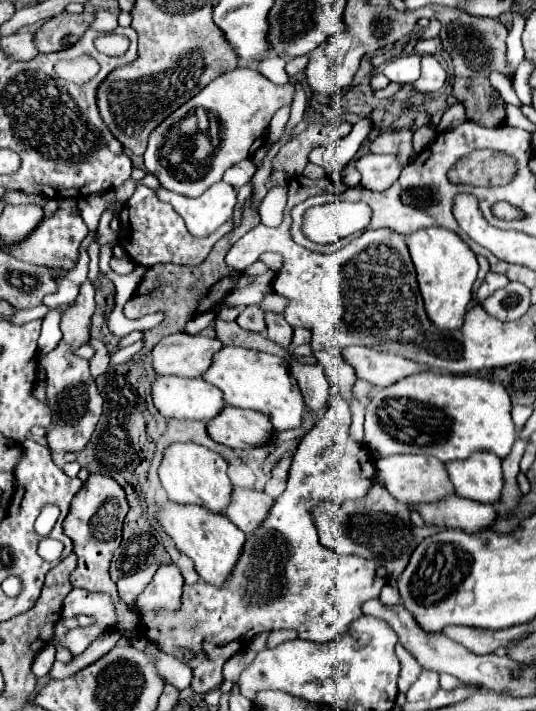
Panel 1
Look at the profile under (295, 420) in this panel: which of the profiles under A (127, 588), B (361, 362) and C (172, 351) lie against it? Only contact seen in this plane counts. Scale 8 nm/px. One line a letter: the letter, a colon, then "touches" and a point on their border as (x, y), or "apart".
A: apart
B: apart
C: touches (212, 361)

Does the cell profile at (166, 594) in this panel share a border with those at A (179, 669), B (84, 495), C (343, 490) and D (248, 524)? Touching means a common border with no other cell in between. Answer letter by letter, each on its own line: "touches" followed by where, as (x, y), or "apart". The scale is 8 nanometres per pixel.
A: apart
B: touches (137, 609)
C: touches (168, 610)
D: apart

